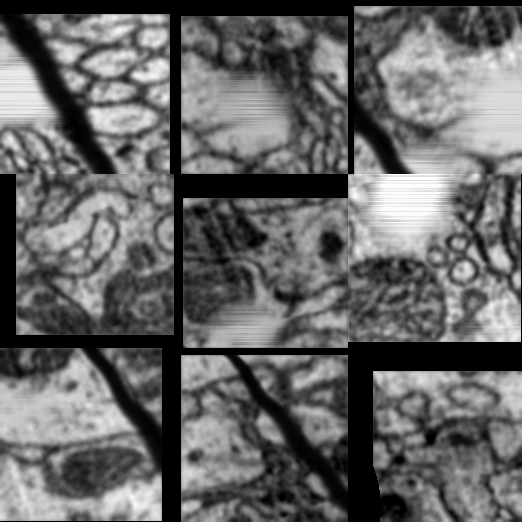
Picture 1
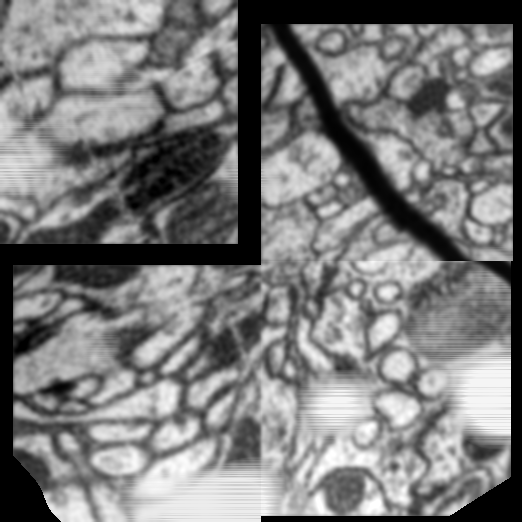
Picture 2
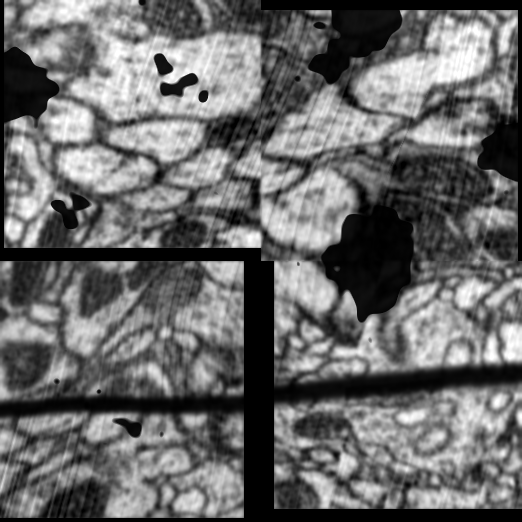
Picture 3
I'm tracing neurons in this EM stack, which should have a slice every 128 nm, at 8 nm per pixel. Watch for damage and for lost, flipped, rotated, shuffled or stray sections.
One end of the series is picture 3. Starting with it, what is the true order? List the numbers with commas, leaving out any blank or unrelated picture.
3, 2, 1

